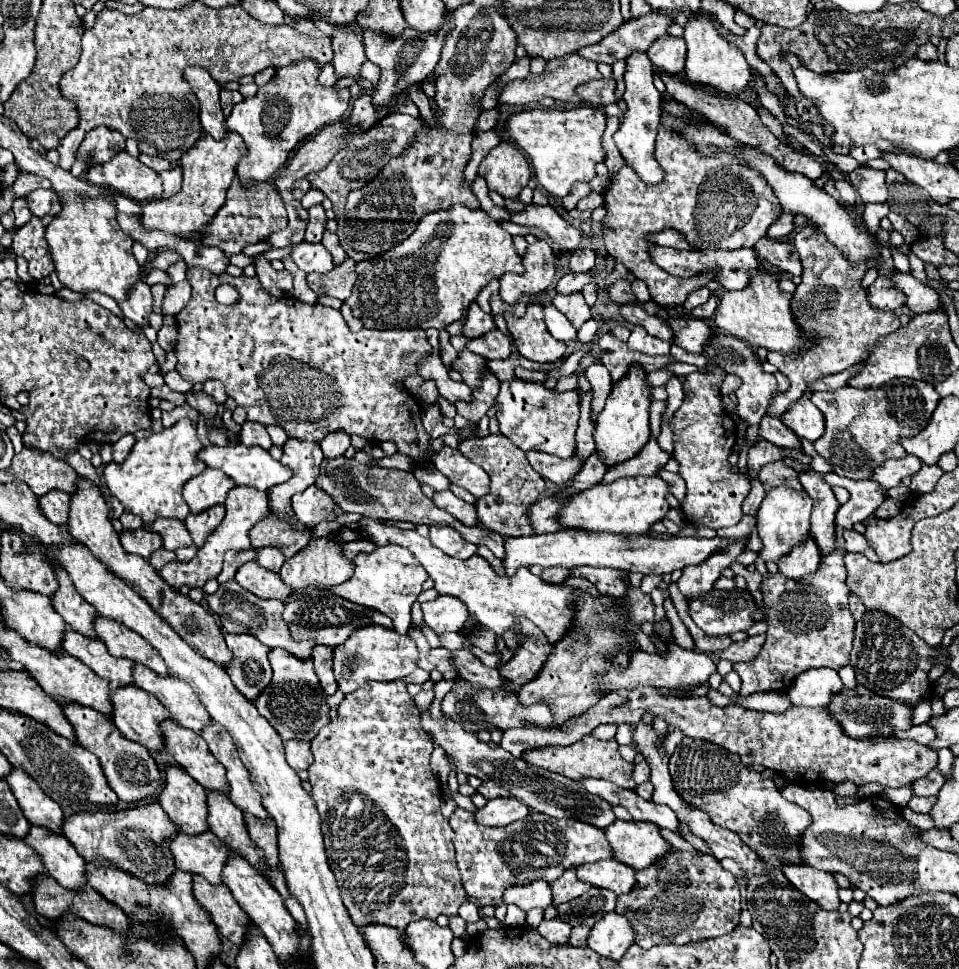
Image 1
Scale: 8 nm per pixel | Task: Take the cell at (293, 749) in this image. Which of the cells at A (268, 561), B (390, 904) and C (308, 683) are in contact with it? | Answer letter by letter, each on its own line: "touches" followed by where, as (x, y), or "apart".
A: apart
B: touches (311, 753)
C: touches (296, 739)

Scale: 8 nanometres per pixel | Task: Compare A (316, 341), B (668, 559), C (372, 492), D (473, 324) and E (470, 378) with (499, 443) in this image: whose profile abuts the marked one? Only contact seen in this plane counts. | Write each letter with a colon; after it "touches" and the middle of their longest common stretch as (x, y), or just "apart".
A: touches (479, 467)
B: touches (519, 535)
C: touches (492, 531)
D: apart
E: apart

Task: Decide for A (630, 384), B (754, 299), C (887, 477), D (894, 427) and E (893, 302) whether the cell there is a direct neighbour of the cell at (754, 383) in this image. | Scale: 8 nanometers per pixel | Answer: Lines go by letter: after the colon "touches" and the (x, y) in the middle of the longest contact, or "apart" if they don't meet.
A: apart
B: touches (736, 337)
C: apart
D: apart
E: apart

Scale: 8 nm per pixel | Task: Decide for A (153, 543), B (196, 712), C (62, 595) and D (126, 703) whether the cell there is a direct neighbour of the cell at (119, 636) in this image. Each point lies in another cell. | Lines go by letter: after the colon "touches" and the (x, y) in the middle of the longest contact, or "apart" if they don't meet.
A: apart
B: touches (151, 668)
C: touches (93, 626)
D: apart

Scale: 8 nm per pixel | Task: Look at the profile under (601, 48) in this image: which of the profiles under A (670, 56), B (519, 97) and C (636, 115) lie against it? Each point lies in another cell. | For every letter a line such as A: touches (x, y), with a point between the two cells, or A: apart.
A: touches (655, 40)
B: touches (585, 58)
C: touches (634, 51)

